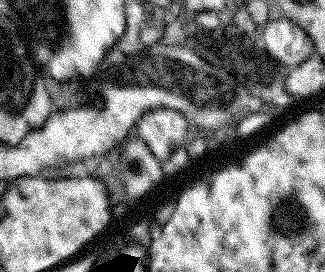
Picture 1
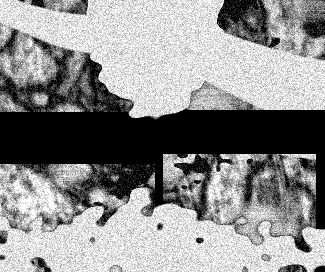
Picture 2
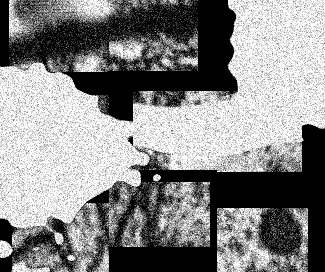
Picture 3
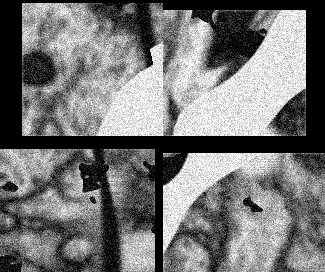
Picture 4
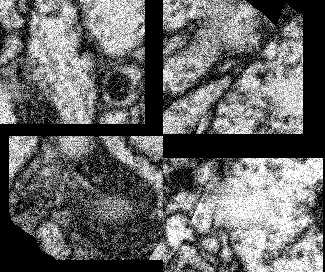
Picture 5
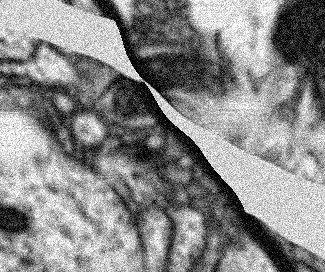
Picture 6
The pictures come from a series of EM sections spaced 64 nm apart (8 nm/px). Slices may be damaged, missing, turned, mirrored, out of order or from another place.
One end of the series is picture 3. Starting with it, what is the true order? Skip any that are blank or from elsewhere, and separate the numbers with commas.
3, 4, 2, 6, 1, 5

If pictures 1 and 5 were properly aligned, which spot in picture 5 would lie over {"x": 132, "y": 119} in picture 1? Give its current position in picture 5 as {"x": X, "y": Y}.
{"x": 87, "y": 111}

